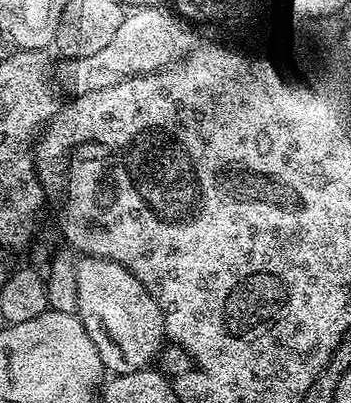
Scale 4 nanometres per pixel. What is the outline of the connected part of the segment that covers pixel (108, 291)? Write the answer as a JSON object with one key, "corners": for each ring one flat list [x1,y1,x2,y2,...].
{"corners":[[82,256,76,262,75,287,77,288,77,312,87,335,101,352,101,364,110,374,130,373,150,368,158,360,162,345,166,344,165,313,159,303,143,287,141,280,119,263,107,261,103,257]]}

